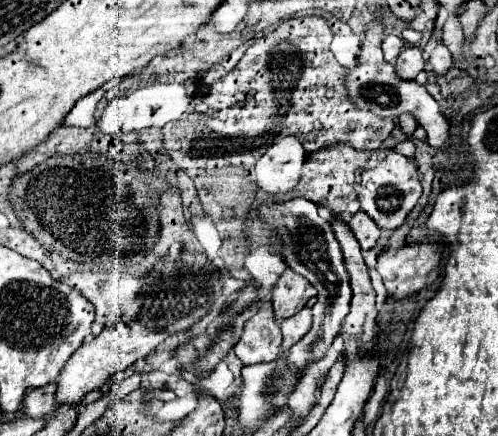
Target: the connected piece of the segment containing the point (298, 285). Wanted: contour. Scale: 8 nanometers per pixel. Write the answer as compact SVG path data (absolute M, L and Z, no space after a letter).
M286 269L284 275L278 279L278 283L274 285L274 295L272 295L274 317L280 321L288 319L290 315L296 315L302 307L306 307L308 299L316 295L318 291L312 287L308 279L294 273L292 269Z

